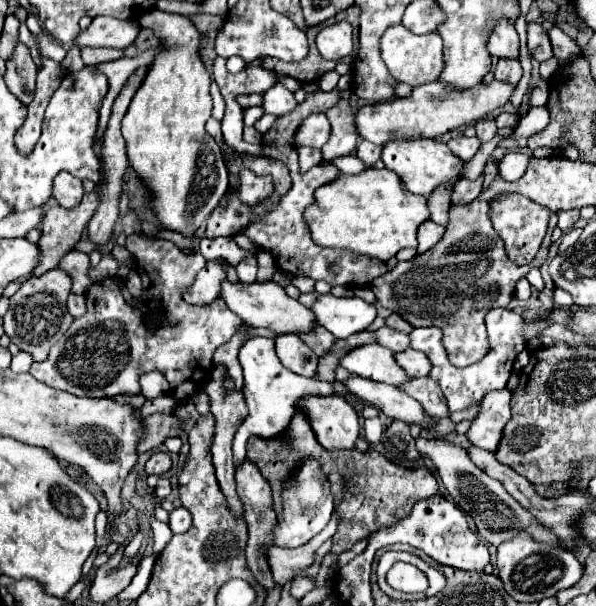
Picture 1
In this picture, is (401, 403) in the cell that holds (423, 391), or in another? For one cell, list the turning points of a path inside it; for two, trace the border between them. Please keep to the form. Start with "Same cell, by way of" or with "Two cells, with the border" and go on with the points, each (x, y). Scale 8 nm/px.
Two cells, with the border (399, 386), (410, 397), (416, 398), (416, 401), (422, 404), (424, 411), (433, 418)

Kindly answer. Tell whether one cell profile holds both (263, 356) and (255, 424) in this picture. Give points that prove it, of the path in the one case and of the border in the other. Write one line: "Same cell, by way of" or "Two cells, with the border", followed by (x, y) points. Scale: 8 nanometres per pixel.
Same cell, by way of (262, 390)

